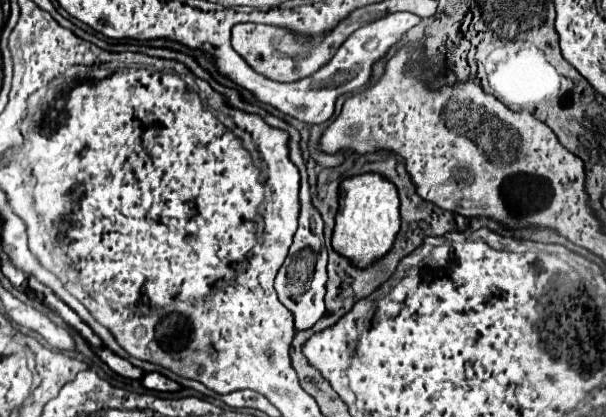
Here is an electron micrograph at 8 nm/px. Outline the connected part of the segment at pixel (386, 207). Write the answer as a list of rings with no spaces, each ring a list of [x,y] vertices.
[[[365,172],[341,180],[339,186],[339,212],[333,232],[333,248],[351,258],[357,266],[369,266],[381,258],[399,232],[399,194],[393,182],[377,172]]]

